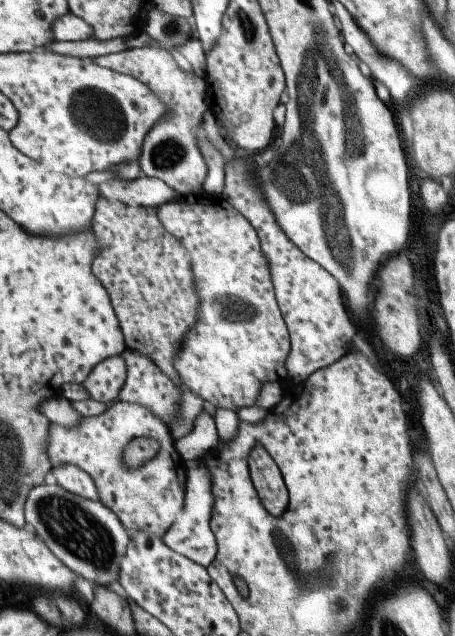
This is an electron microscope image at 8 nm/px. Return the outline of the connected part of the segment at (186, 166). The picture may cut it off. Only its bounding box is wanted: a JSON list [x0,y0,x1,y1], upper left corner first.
[94,46,210,196]

